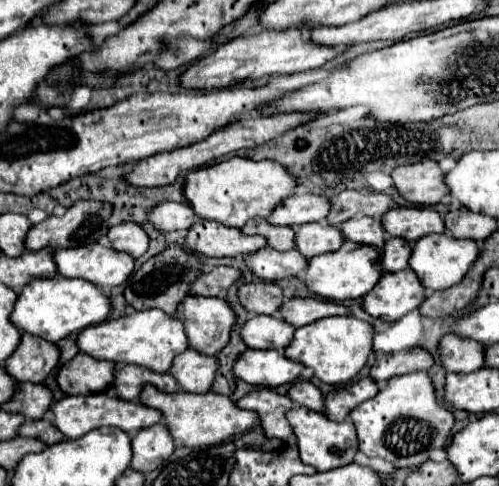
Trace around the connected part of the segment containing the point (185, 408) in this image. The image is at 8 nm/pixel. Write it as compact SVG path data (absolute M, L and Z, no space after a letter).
M145 384L139 400L145 406L151 406L151 408L157 408L157 410L163 412L165 424L167 424L175 444L179 444L179 446L221 444L229 436L243 434L243 432L251 430L259 420L255 412L241 410L241 408L237 408L237 404L229 396L215 394L215 392L207 392L207 394L191 394L191 392L165 394L165 392L153 388L153 384Z

